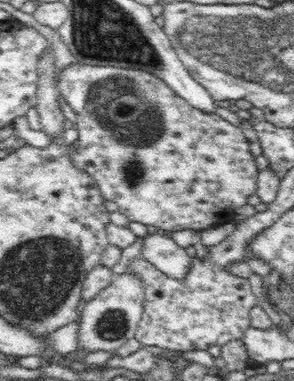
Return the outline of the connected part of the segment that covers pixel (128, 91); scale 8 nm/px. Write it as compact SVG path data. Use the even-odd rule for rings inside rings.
M75 63L75 64L70 64L70 65L68 65L68 66L66 66L66 67L65 67L65 68L64 68L64 69L62 69L62 70L61 70L61 71L60 71L60 72L59 72L59 73L58 73L58 76L57 76L57 83L56 83L56 85L57 85L57 88L58 88L58 91L59 91L59 94L60 94L60 95L61 95L61 96L62 96L62 97L63 97L63 98L64 98L64 101L65 101L65 102L66 102L66 103L67 103L67 104L68 104L68 105L69 105L69 106L70 106L70 107L71 107L71 108L72 108L72 111L75 111L75 112L76 112L76 113L77 113L77 120L76 120L76 121L75 121L75 124L74 124L74 125L75 125L75 126L74 126L74 127L75 127L75 129L77 129L77 131L78 131L78 133L79 133L79 138L78 138L78 139L77 139L77 140L76 140L76 141L75 141L75 143L74 143L74 144L73 144L73 145L72 145L72 146L69 146L69 151L70 151L70 152L71 152L71 160L72 160L72 161L73 161L73 164L75 164L75 167L76 167L76 168L78 168L78 169L81 169L81 171L84 171L84 172L86 172L86 173L89 173L89 175L91 175L91 176L92 176L92 177L93 177L93 179L94 179L94 180L96 180L96 183L98 183L98 187L97 187L97 188L98 188L98 189L99 189L99 190L100 190L100 191L101 191L101 195L102 195L102 198L104 198L104 200L108 200L108 201L112 201L112 202L114 202L114 203L117 203L117 204L118 204L118 208L119 208L119 212L120 212L120 213L122 213L122 214L123 214L123 215L124 215L124 216L126 216L126 217L128 217L128 220L130 220L130 221L131 221L131 222L138 222L138 223L141 223L141 224L144 224L144 225L145 225L145 226L154 226L154 227L156 227L156 228L158 228L158 229L162 229L162 230L164 230L164 231L165 231L165 232L169 232L169 233L173 233L173 234L175 234L175 235L177 235L177 234L180 234L180 233L182 233L182 231L183 231L183 230L192 230L192 231L195 231L195 232L198 232L198 233L200 233L200 232L201 232L201 231L202 231L202 230L207 230L207 229L209 229L209 228L214 228L214 227L217 227L217 226L218 226L218 223L220 223L220 224L224 224L224 223L225 223L225 222L224 222L224 219L226 219L226 215L230 215L230 213L232 213L232 211L234 211L234 209L236 209L236 207L245 207L245 208L246 208L246 197L250 197L250 195L252 195L252 193L256 193L256 185L257 185L257 177L258 177L258 169L256 169L256 163L254 163L254 157L252 157L252 155L250 155L250 151L248 151L248 141L246 141L246 137L245 137L245 136L244 136L244 133L243 133L243 132L242 132L242 127L240 127L240 126L235 126L235 125L234 125L234 124L232 124L232 122L229 122L229 121L226 121L226 120L225 120L225 119L224 119L224 118L223 118L223 117L220 117L220 116L219 116L219 114L218 114L218 113L216 113L216 114L208 114L208 113L204 113L204 112L202 112L202 111L200 111L200 110L198 110L198 109L196 109L196 108L194 108L194 107L192 107L192 106L191 106L191 105L190 105L190 104L189 104L189 103L188 103L188 102L187 102L187 101L186 101L186 100L185 100L185 99L182 99L182 97L180 97L180 96L179 96L179 95L178 95L178 94L177 94L177 93L176 93L176 92L174 92L174 91L172 91L172 89L170 89L170 86L168 86L168 85L166 85L166 83L164 83L164 81L162 81L162 80L161 80L161 79L158 79L158 77L156 77L156 76L154 76L154 75L152 75L152 74L150 74L150 73L148 73L148 72L146 72L146 71L140 71L140 70L136 70L136 69L126 69L126 68L123 68L123 67L112 67L112 66L110 66L110 65L88 65L88 64L86 64L86 63ZM142 147L144 147L144 161L138 161L138 167L134 167L134 169L126 169L126 167L124 167L124 165L128 165L128 161L126 161L126 159L128 159L128 157L132 157L132 155L134 155L134 153L138 153L138 152L139 152L139 151L140 151L140 149L142 149Z

